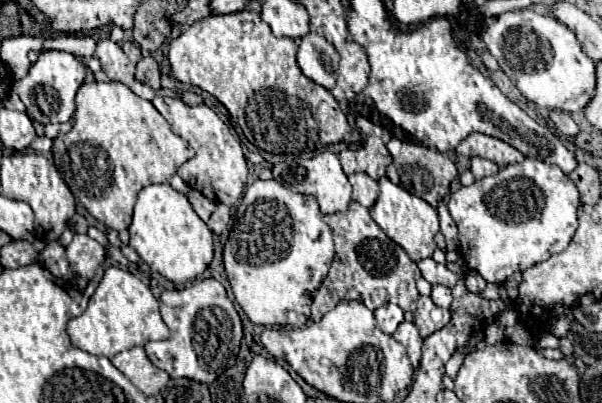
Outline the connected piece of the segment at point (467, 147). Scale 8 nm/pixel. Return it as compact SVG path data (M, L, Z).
M471 133L469 137L465 137L459 145L457 145L457 155L465 155L465 157L483 157L489 159L501 167L511 165L511 163L521 163L525 157L513 149L511 145L503 143L501 139L483 135L483 133Z

